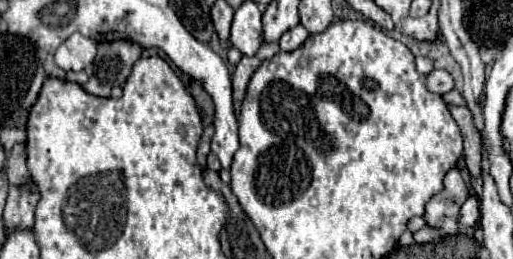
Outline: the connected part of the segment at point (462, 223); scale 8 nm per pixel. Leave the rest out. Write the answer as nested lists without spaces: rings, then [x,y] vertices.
[[[469,197],[463,207],[461,207],[461,213],[459,213],[459,227],[463,233],[469,233],[473,231],[473,227],[479,223],[479,201],[477,197]]]

